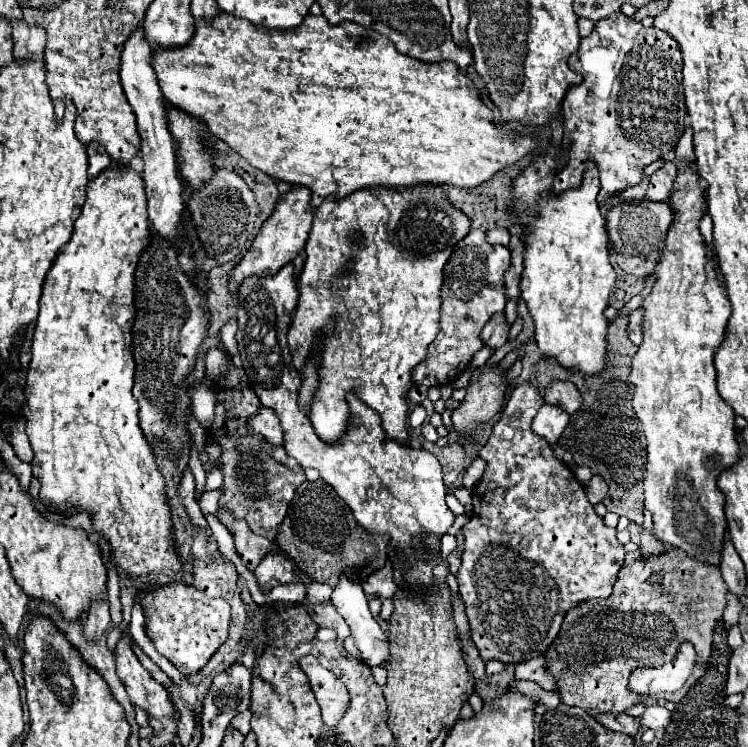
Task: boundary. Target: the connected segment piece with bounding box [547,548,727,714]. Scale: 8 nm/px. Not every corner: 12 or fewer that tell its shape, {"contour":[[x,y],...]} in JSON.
{"contour":[[671,548],[621,568],[547,648],[561,700],[639,700],[631,672],[691,642],[705,674],[727,604],[719,568]]}

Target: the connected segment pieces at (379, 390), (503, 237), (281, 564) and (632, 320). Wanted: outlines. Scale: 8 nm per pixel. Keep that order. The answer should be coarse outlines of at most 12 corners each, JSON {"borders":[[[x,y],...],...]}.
{"borders":[[[437,184],[315,210],[287,341],[321,338],[309,420],[345,392],[405,444],[411,370],[471,218]],[[505,228],[489,230],[489,244],[507,246],[511,236]],[[269,554],[253,574],[259,586],[301,582],[297,564]],[[641,308],[629,316],[629,340],[641,344]]]}

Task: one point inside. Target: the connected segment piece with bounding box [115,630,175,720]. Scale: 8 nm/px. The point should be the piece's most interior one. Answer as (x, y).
(143, 690)

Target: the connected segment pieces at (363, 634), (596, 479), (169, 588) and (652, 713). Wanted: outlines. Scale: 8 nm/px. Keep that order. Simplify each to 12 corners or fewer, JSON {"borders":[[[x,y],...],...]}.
{"borders":[[[339,578],[329,602],[351,628],[363,662],[385,664],[389,640],[361,584]],[[593,476],[587,484],[587,500],[599,504],[607,494],[607,482]],[[185,582],[143,596],[147,636],[181,674],[227,640],[229,604]],[[649,706],[639,716],[641,728],[661,730],[671,722],[665,706]]]}

